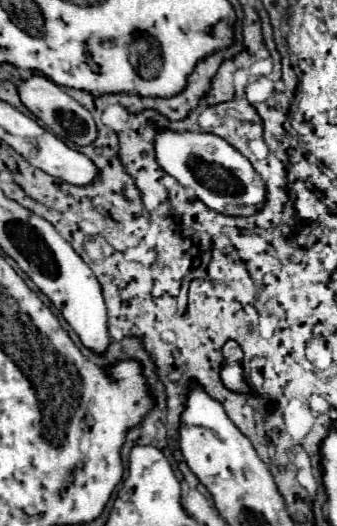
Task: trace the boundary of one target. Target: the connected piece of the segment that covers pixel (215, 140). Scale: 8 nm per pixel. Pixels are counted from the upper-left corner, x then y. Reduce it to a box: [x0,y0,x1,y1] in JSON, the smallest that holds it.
[154,132,266,216]

